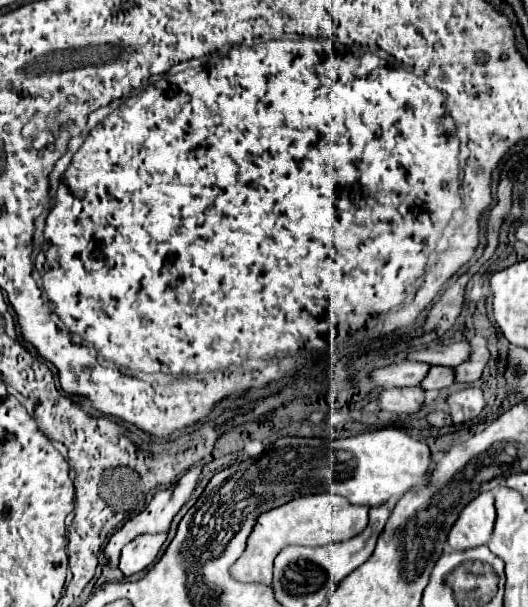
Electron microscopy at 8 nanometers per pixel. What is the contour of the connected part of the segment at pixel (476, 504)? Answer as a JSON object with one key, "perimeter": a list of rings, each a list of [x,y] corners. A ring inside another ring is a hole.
{"perimeter":[[[490,491],[480,493],[462,509],[456,523],[452,525],[448,533],[448,547],[466,549],[488,543],[494,529],[494,521],[496,521],[494,495]]]}

